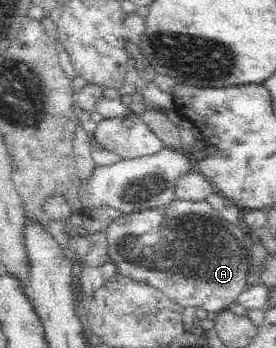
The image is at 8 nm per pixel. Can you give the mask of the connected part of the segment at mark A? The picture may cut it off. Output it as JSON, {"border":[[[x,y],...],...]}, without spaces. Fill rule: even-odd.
{"border":[[[174,199],[168,205],[125,214],[122,218],[113,222],[105,231],[109,257],[118,264],[120,274],[136,283],[146,284],[161,291],[174,305],[183,310],[204,309],[220,313],[230,307],[238,294],[249,284],[246,280],[249,261],[246,229],[223,219],[208,202]]]}

